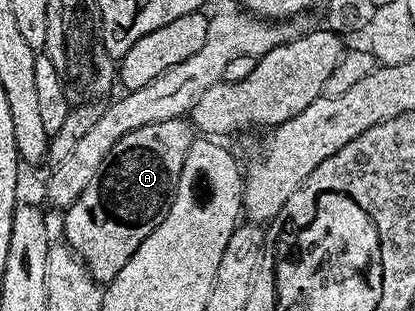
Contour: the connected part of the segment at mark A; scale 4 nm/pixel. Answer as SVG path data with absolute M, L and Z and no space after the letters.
M184 117L170 121L154 121L150 125L142 125L126 133L126 137L118 140L114 149L106 153L102 165L98 165L98 173L90 177L86 189L82 189L82 193L78 193L76 200L63 212L63 242L76 252L76 256L83 261L97 283L101 285L111 283L113 277L122 269L122 265L126 265L126 261L134 257L138 245L142 245L142 241L150 237L150 233L164 218L193 138L194 128Z

